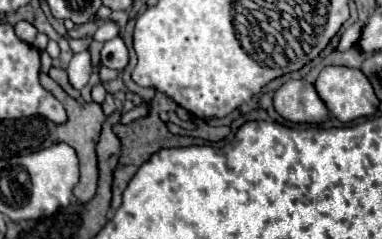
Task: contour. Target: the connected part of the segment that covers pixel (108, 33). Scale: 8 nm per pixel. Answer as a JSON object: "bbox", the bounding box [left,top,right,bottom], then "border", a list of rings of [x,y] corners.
{"bbox":[93,21,119,41],"border":[[[105,21],[105,23],[101,23],[99,25],[99,29],[95,31],[95,35],[93,35],[93,39],[95,41],[109,41],[109,39],[113,39],[115,35],[119,35],[119,25],[115,23],[115,21]]]}

